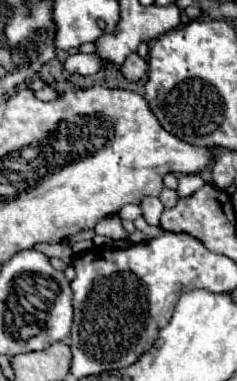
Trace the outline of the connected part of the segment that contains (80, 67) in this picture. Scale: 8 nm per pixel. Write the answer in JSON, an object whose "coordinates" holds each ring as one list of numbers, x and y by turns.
{"coordinates":[[78,52,78,54,68,56,64,66,66,66,66,70,70,74,92,76,92,74,100,72,104,68,104,64,106,64,106,60,102,60,98,54,82,54,82,52]]}

